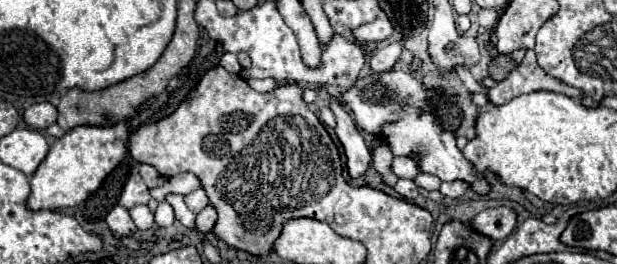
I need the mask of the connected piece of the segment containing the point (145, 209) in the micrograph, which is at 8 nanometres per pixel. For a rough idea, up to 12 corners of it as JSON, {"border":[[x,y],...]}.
{"border":[[133,206],[131,216],[139,230],[153,226],[149,206]]}

